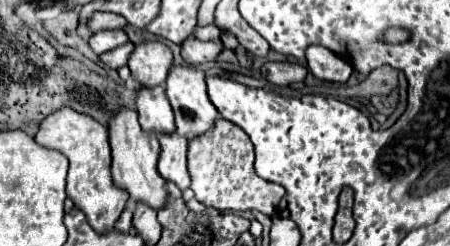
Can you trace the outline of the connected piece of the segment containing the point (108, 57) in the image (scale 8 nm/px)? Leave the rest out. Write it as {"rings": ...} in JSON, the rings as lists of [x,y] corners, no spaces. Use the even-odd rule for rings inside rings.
{"rings":[[[129,44],[129,48],[127,46],[121,46],[117,50],[111,50],[107,54],[101,54],[101,62],[107,64],[107,66],[111,66],[111,68],[121,68],[121,66],[127,64],[129,54],[131,54],[131,44]]]}

